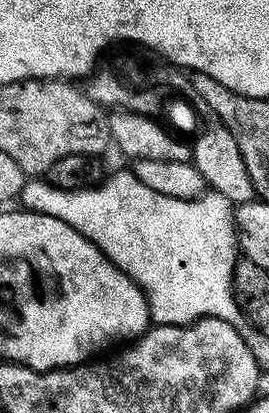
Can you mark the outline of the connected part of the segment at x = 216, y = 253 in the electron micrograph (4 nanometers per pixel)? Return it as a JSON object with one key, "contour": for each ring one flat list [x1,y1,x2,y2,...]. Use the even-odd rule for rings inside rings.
{"contour":[[133,170,107,174,96,187,79,191,56,189,42,177,27,178,20,196,25,210,51,215,76,229,92,241,119,269,146,294,150,318,159,327,195,323,198,319,223,319,238,325,244,316,234,297,234,265,239,258,238,240,234,238,234,209,228,197,207,190,194,199,168,197,148,189,134,176]]}

